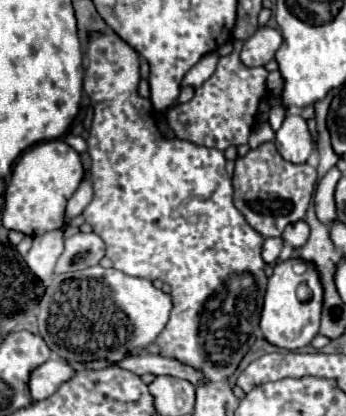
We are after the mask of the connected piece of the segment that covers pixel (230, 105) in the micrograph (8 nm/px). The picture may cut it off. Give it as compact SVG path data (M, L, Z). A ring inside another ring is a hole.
M233 39L233 53L227 57L219 57L215 73L195 89L195 95L187 103L179 103L171 111L167 111L167 123L175 131L179 139L191 141L195 145L215 147L225 151L229 145L245 145L251 127L255 123L259 99L265 97L265 67L245 67L239 59L239 51L243 47L241 39Z

